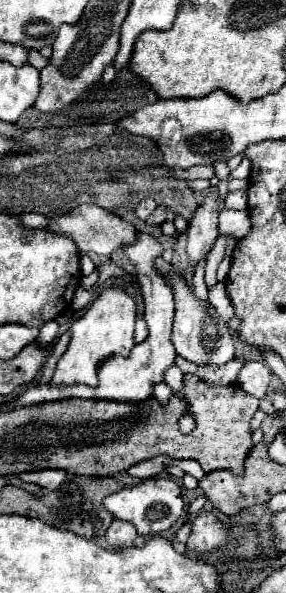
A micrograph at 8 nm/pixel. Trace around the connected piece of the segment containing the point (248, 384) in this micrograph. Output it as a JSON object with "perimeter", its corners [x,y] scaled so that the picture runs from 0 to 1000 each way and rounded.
{"perimeter":[[[860,609],[832,629],[832,653],[895,673],[923,673],[944,649],[944,622],[909,609]]]}

